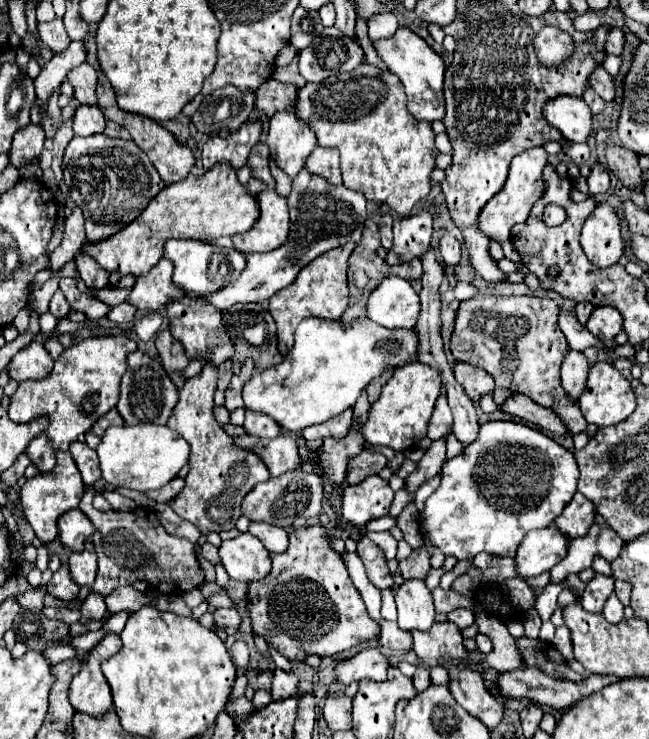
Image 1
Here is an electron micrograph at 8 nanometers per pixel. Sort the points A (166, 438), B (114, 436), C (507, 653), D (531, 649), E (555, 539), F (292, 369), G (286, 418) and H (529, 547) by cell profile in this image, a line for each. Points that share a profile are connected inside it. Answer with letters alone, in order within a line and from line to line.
A B
C
D
E H
F G

